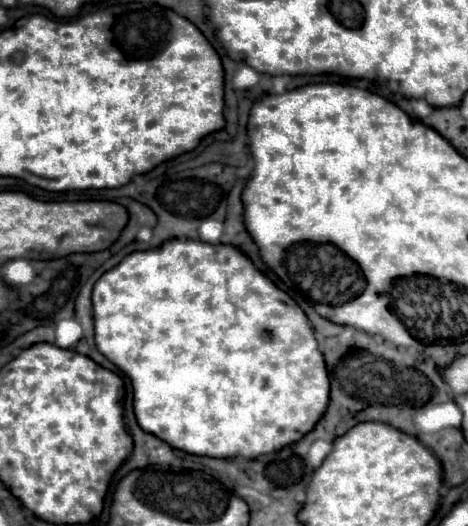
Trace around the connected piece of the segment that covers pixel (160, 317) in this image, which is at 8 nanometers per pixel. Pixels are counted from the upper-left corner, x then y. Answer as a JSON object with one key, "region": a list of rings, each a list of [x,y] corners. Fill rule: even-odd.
{"region":[[[172,239],[164,245],[132,253],[122,259],[122,263],[110,271],[106,271],[94,285],[92,291],[92,303],[94,303],[94,329],[96,329],[96,347],[98,351],[112,361],[122,373],[126,373],[134,387],[134,413],[140,423],[140,427],[146,433],[152,433],[166,441],[168,445],[182,449],[192,455],[206,455],[206,457],[244,457],[244,459],[256,459],[260,455],[280,451],[296,441],[300,441],[316,423],[324,417],[324,411],[328,407],[328,371],[324,363],[324,355],[318,347],[318,341],[314,337],[314,331],[308,323],[308,317],[304,311],[296,305],[294,299],[288,297],[282,289],[278,289],[262,271],[254,267],[254,263],[234,245],[212,245],[192,239]],[[262,329],[272,331],[272,339],[262,339]]]}

